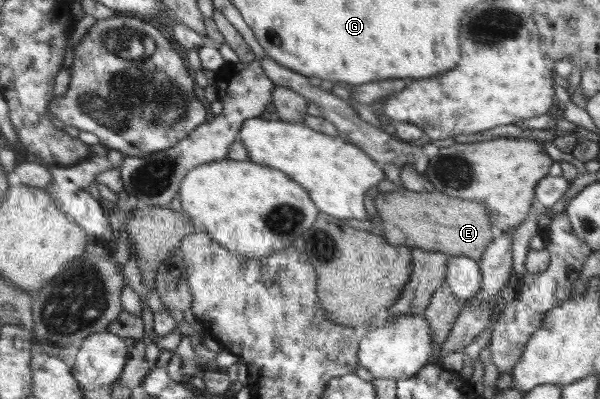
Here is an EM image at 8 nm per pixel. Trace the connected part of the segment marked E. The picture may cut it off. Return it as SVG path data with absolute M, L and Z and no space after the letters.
M404 189L392 193L379 193L374 199L384 230L384 239L390 245L410 246L426 252L442 252L449 258L466 256L479 261L484 250L496 236L495 229L489 221L489 208L484 202L448 198L440 192L418 194Z

